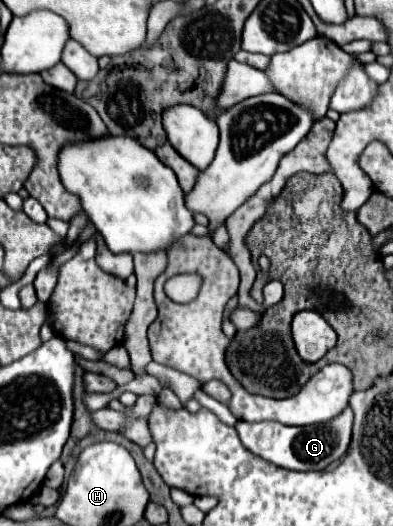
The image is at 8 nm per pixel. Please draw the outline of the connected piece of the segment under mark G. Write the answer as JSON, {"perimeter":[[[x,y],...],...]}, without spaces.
{"perimeter":[[[347,407],[345,413],[323,425],[285,427],[283,423],[277,421],[259,421],[259,423],[237,421],[237,433],[241,443],[251,453],[265,457],[265,461],[275,463],[277,467],[285,467],[293,471],[323,471],[329,463],[337,461],[347,451],[351,441],[351,423],[353,423],[353,413]]]}

